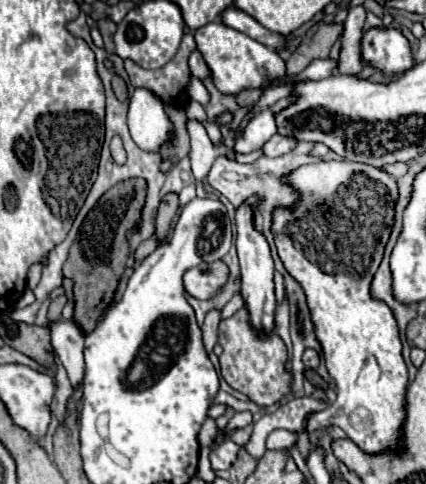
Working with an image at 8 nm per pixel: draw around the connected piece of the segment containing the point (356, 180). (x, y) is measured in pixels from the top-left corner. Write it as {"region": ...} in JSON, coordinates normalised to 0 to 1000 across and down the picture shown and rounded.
{"region":[[[742,333],[709,341],[662,366],[700,403],[704,419],[690,428],[648,428],[638,440],[638,481],[653,531],[671,560],[704,585],[728,655],[737,667],[742,700],[756,713],[756,733],[770,771],[789,783],[793,824],[761,849],[737,849],[723,857],[718,890],[746,890],[756,878],[793,878],[812,899],[850,924],[859,936],[892,936],[915,924],[939,924],[944,870],[948,870],[948,816],[958,795],[958,767],[944,742],[944,705],[934,688],[934,667],[901,622],[887,622],[869,605],[873,576],[901,531],[901,510],[915,494],[925,469],[925,428],[934,415],[934,382],[920,362],[901,349],[798,333]]]}

